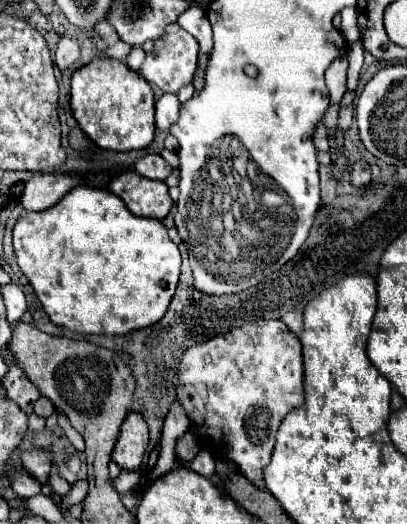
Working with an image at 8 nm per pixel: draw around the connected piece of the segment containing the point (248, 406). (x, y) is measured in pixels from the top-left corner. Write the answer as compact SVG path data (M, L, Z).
M252 321L252 323L246 323L238 329L232 329L228 331L226 335L220 335L220 337L214 337L202 345L196 345L196 347L190 347L182 361L180 361L180 367L178 367L178 399L182 401L188 417L190 417L190 423L194 423L196 427L192 427L192 431L198 433L198 427L200 427L200 435L214 441L216 447L226 455L230 457L230 461L234 461L238 465L238 469L242 471L242 475L246 475L256 487L260 489L266 489L264 485L264 469L266 469L266 463L270 463L270 457L272 457L272 451L274 451L274 443L276 443L276 431L282 423L282 419L294 409L294 407L300 407L304 403L304 365L302 365L302 345L298 341L296 335L292 335L284 323L280 321Z

